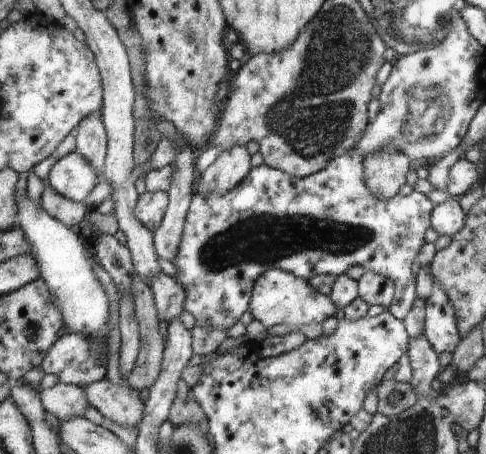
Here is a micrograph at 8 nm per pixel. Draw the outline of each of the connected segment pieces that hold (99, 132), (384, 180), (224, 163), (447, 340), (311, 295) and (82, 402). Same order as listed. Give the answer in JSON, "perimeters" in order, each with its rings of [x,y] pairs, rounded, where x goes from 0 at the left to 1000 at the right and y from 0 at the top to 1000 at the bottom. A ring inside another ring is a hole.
{"perimeters":[[[[198,251],[181,256],[160,280],[158,330],[187,355],[214,394],[214,374],[224,344],[224,293],[220,275]]],[[[796,324],[747,352],[747,396],[755,414],[782,438],[802,438],[823,425],[844,377],[835,339]]],[[[506,322],[484,324],[459,335],[436,366],[409,381],[403,419],[412,425],[471,427],[506,401],[514,370],[519,361]]],[[[891,617],[891,643],[877,661],[877,711],[870,740],[885,753],[897,778],[926,775],[951,753],[942,740],[938,689],[918,643]]],[[[560,593],[549,597],[543,608],[535,608],[535,626],[527,626],[527,652],[516,652],[519,694],[525,705],[535,707],[549,722],[560,718],[595,711],[611,727],[626,714],[665,714],[671,700],[702,696],[702,685],[687,672],[675,650],[648,643],[615,610],[580,593]]],[[[132,841],[86,861],[84,872],[99,912],[128,927],[173,919],[187,890],[171,850]]]]}

